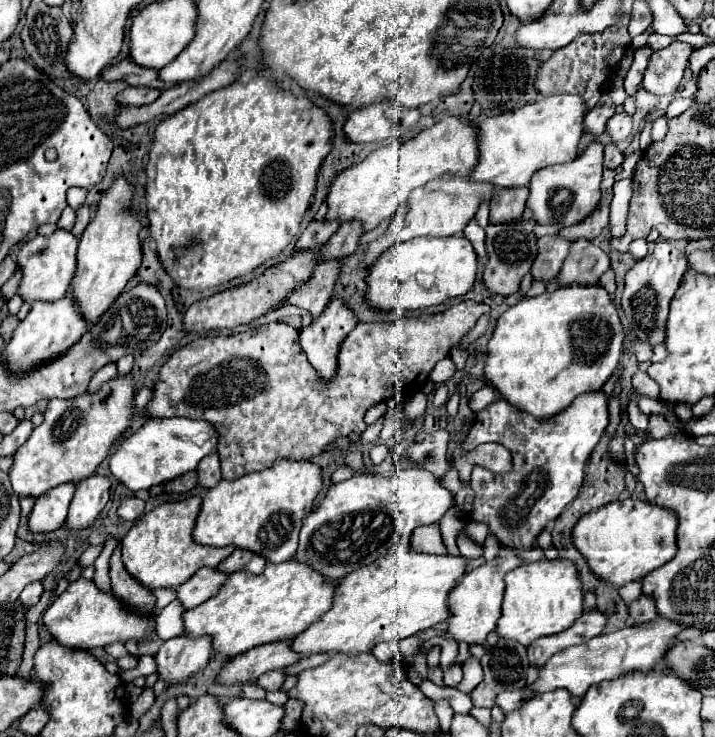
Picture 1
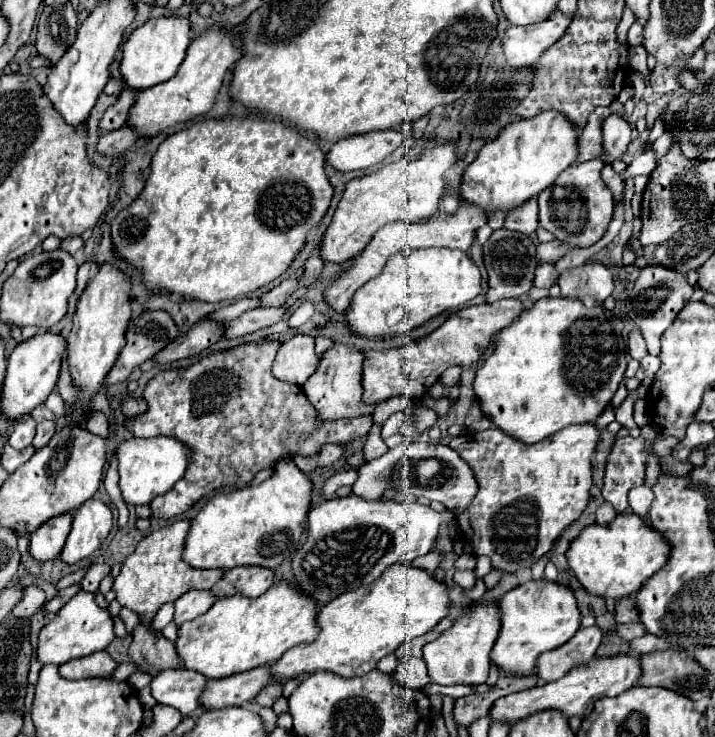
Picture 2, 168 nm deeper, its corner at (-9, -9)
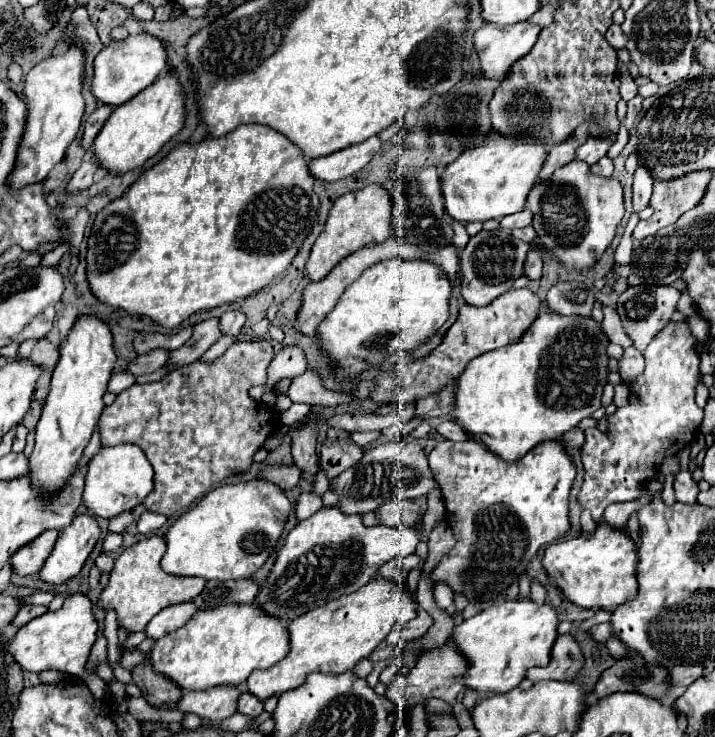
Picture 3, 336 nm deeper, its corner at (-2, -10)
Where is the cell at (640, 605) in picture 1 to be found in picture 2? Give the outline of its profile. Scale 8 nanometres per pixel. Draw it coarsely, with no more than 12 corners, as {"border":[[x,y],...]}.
{"border":[[643,623],[617,625],[617,633],[631,641],[643,637],[647,631]]}

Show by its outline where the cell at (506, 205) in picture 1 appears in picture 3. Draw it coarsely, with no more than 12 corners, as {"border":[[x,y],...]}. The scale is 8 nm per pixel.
{"border":[[528,208],[504,216],[502,228],[524,228],[532,222]]}

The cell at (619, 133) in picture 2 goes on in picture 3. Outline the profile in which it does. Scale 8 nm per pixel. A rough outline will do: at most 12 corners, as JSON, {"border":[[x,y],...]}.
{"border":[[588,138],[576,158],[596,164],[606,156],[610,138]]}

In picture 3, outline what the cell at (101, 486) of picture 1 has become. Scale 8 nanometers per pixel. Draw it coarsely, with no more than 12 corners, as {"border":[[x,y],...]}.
{"border":[[90,514],[60,532],[38,572],[48,584],[78,576],[100,528]]}

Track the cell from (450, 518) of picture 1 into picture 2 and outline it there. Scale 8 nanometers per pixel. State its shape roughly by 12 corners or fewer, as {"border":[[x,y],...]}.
{"border":[[474,571],[455,572],[454,582],[464,589],[476,583]]}

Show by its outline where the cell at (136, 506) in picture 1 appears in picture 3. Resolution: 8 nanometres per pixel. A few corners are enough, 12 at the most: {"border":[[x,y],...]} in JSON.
{"border":[[146,511],[137,521],[137,530],[147,534],[167,521],[165,515]]}

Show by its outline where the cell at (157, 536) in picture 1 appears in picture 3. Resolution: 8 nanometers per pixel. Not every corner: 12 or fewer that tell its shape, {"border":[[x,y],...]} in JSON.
{"border":[[162,536],[126,548],[100,592],[118,626],[142,632],[172,604],[192,602],[204,578],[160,570]]}

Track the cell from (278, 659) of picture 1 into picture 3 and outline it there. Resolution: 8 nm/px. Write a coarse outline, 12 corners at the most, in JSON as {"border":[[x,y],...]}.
{"border":[[238,688],[184,692],[176,710],[202,720],[236,712]]}

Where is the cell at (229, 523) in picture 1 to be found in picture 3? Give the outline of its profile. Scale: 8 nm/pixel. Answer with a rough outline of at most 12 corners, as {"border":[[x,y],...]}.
{"border":[[220,486],[168,528],[160,566],[250,578],[276,548],[288,498]]}

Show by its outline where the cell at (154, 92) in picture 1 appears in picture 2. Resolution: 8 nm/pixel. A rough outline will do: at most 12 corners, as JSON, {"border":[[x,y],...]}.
{"border":[[125,87],[101,119],[101,133],[127,121],[139,91]]}

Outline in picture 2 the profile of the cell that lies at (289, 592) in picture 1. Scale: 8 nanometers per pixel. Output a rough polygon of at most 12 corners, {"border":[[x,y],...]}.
{"border":[[281,581],[181,625],[187,669],[273,665],[319,633],[319,603]]}

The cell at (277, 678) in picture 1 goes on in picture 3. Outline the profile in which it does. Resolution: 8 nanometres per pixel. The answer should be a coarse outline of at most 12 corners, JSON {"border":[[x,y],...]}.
{"border":[[248,692],[238,696],[238,712],[256,718],[264,712],[264,702]]}

